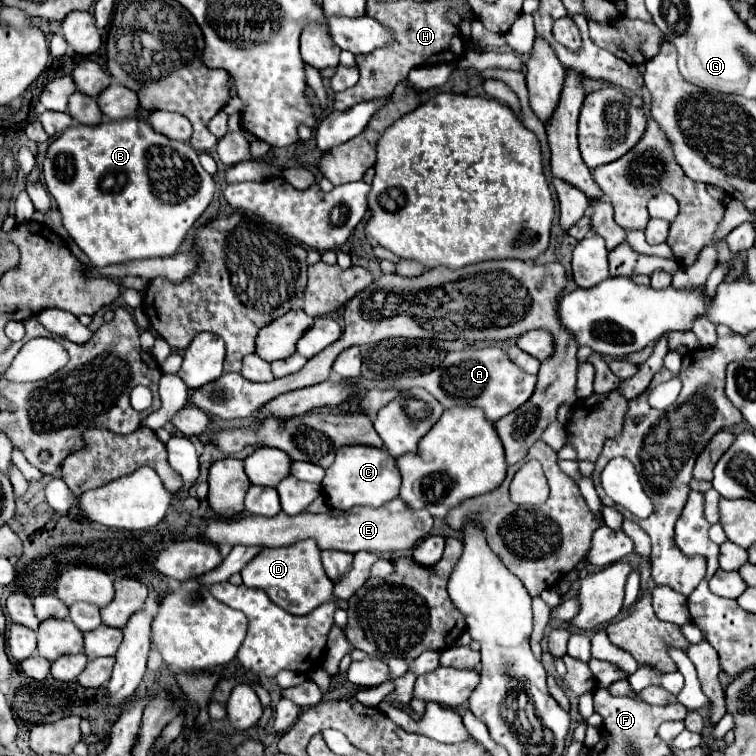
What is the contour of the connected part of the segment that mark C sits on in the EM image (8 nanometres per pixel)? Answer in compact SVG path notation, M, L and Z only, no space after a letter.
M354 445L354 447L340 447L338 449L334 463L326 469L322 489L334 509L346 511L356 505L380 507L384 503L396 499L398 491L400 491L400 483L402 483L400 471L396 467L394 457L390 457L388 451L376 449L376 447Z

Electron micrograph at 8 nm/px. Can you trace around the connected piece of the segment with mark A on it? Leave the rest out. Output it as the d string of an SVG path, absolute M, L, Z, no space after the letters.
M484 347L484 349L464 349L448 353L442 365L430 373L416 377L414 385L430 391L446 409L450 407L478 407L484 411L488 421L498 421L500 417L512 413L534 391L536 377L522 373L506 355L504 349Z

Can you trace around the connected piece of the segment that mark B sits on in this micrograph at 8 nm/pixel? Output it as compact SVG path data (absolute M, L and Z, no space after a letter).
M138 119L108 121L94 127L68 127L48 147L42 173L46 187L62 213L66 231L96 269L148 257L174 255L214 197L214 179L200 165L198 153L188 143L170 141Z

